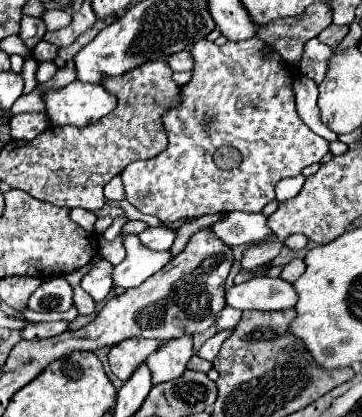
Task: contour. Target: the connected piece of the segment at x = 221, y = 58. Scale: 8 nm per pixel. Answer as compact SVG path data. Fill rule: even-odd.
M205 39L193 45L193 79L183 85L183 103L163 117L169 137L167 149L153 159L129 163L121 173L125 197L133 207L141 213L155 215L165 225L207 213L259 213L269 201L275 199L275 183L279 179L295 177L303 167L321 161L321 157L329 151L329 141L315 135L301 121L295 111L295 97L291 91L293 69L283 63L275 51L271 55L263 55L265 47L267 45L261 39L237 43L227 41L223 47L217 47ZM219 147L237 149L241 153L241 163L233 169L219 169L213 159Z

